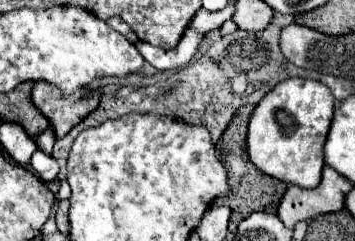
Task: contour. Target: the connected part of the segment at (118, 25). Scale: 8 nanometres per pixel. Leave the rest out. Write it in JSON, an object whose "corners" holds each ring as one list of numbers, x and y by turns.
{"corners":[[112,17,112,19,108,19,106,23,108,23,108,25,110,25,114,31,122,33,122,35,124,35,124,37,126,37,130,43,136,43,136,41,138,41,138,37,134,35,134,31,132,31,132,29,130,29,130,27,128,27,128,25,126,25,126,23,120,19,120,17]]}

